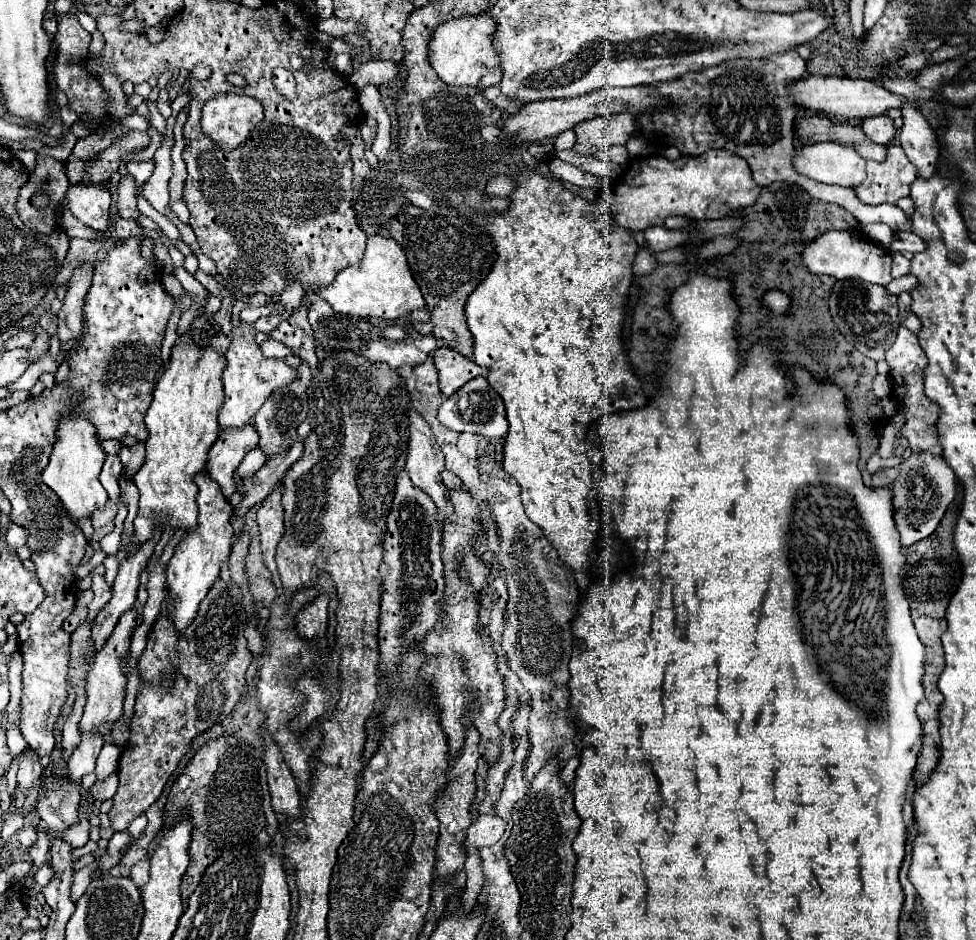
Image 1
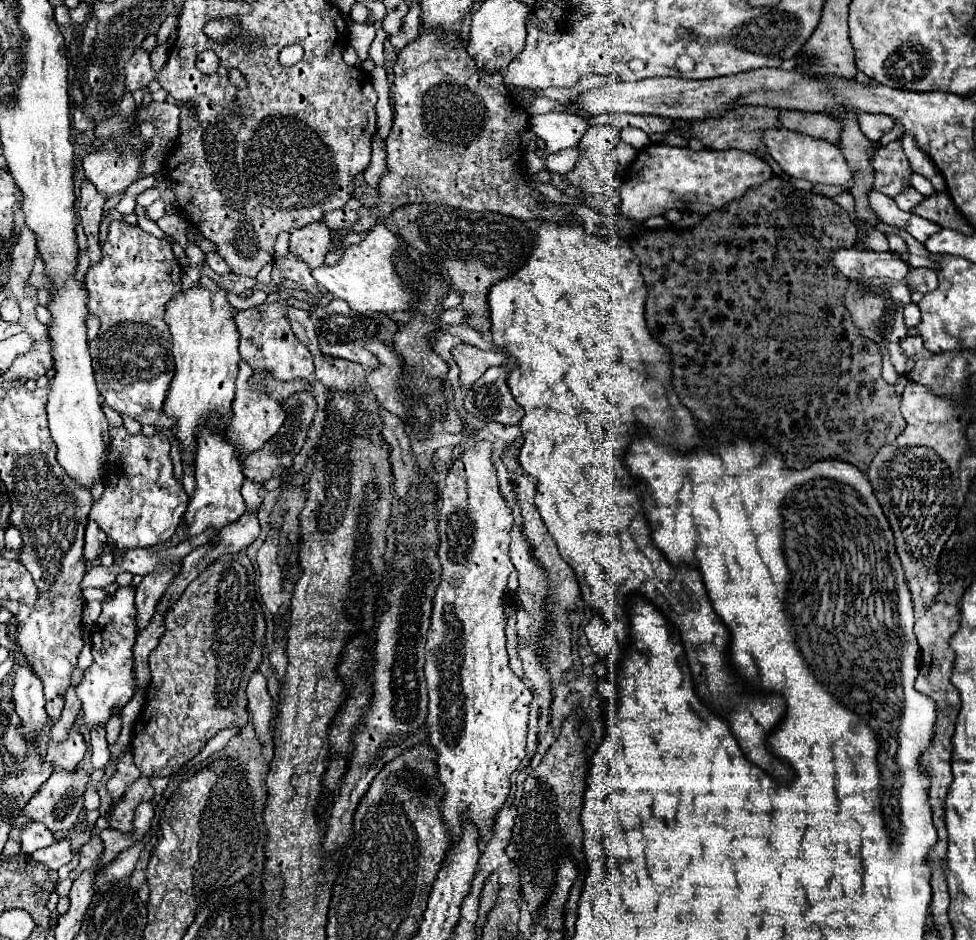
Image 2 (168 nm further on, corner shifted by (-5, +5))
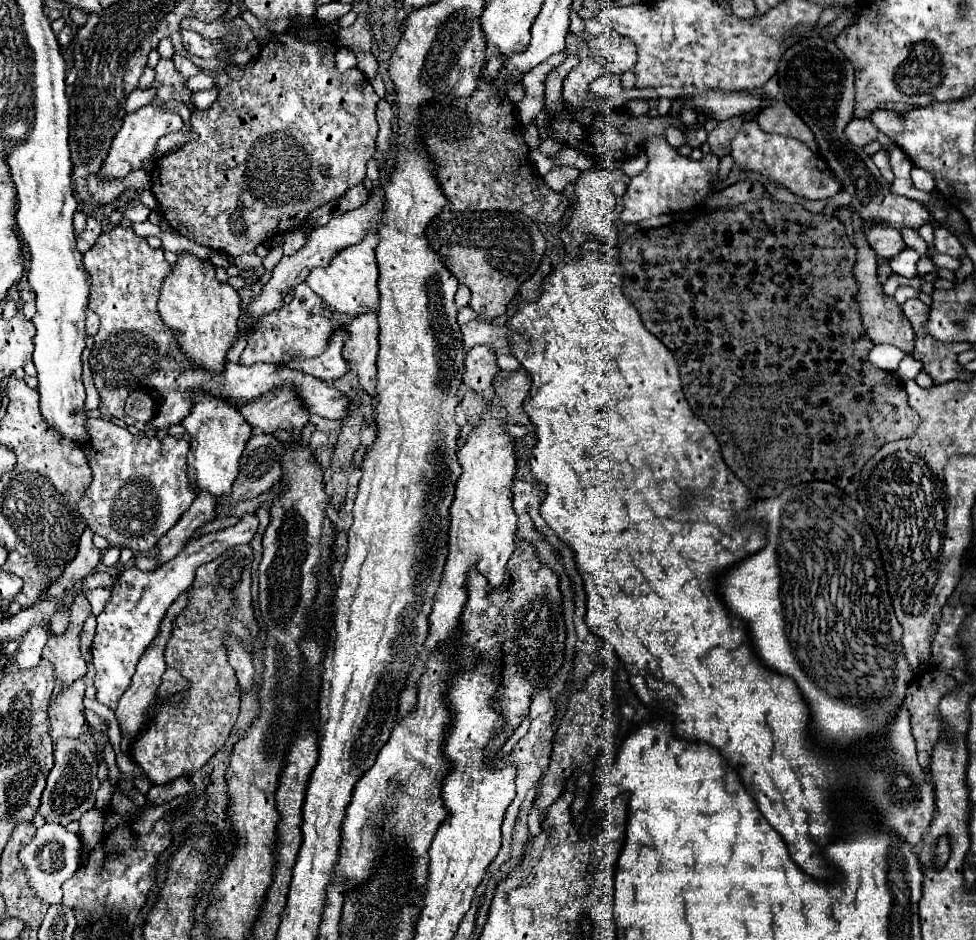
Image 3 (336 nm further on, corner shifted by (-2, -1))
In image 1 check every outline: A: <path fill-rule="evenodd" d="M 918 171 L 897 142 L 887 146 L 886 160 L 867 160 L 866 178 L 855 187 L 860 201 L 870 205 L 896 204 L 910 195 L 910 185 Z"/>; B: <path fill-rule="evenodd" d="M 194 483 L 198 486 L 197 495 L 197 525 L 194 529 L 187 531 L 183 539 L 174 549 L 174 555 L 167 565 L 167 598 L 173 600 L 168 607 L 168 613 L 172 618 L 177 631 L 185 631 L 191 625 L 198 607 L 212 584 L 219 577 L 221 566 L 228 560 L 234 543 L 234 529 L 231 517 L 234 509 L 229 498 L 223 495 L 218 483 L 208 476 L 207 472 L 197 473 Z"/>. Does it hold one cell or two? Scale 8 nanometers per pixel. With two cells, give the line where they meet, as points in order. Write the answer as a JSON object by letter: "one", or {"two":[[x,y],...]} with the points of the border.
{"A":"one","B":"one"}

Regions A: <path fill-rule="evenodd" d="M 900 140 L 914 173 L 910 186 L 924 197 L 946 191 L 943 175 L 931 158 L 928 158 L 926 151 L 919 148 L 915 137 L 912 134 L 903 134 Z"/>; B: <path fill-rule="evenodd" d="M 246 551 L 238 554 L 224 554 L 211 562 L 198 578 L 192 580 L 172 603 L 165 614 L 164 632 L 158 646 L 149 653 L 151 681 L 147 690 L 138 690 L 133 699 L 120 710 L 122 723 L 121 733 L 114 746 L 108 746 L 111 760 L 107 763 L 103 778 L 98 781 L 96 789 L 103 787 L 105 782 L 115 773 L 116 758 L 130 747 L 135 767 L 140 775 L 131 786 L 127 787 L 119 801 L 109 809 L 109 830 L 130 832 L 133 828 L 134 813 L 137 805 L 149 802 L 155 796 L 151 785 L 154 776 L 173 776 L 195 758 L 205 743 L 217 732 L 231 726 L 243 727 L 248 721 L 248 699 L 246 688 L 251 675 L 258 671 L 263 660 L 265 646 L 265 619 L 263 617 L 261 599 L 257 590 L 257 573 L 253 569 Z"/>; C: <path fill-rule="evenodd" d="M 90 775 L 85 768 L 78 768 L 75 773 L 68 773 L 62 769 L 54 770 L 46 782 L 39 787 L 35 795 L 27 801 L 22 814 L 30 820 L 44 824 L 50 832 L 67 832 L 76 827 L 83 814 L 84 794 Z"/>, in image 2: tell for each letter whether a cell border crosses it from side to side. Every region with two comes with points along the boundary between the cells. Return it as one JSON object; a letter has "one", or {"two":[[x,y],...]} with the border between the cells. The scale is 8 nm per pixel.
{"A":{"two":[[914,176],[925,177],[936,191]]},"B":{"two":[[146,691],[144,693],[144,703],[131,731],[129,745]]},"C":"one"}

